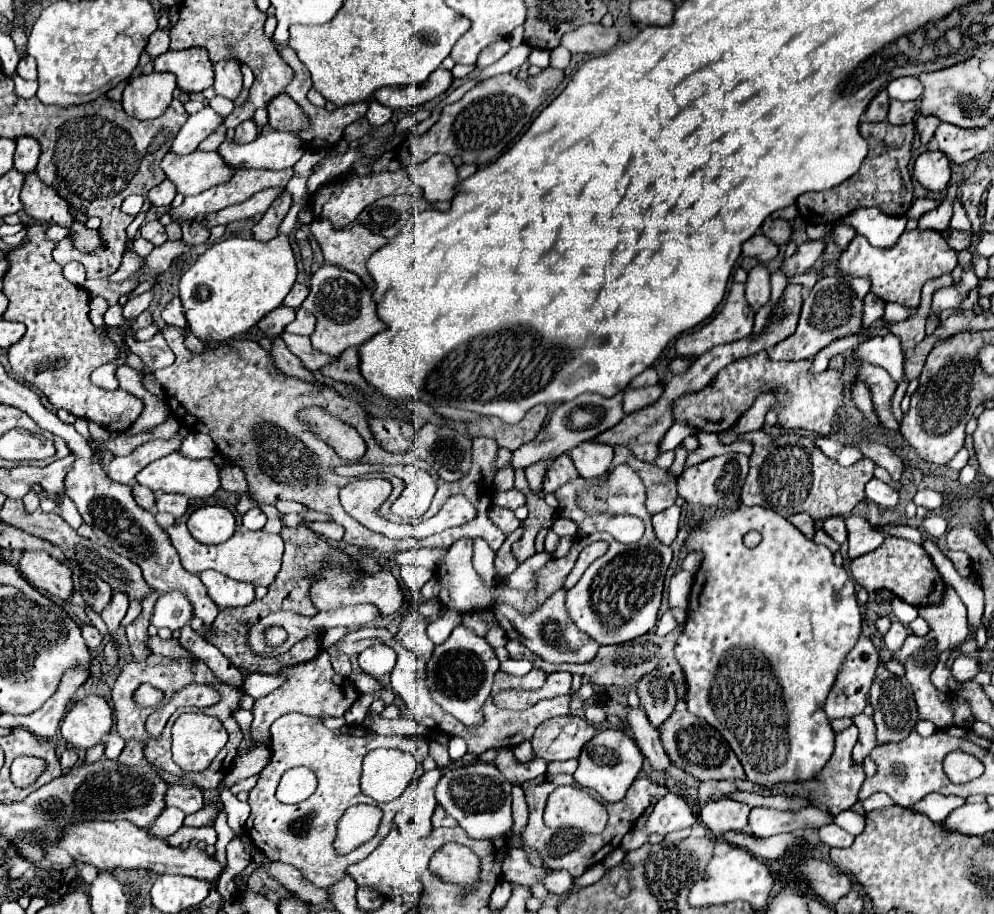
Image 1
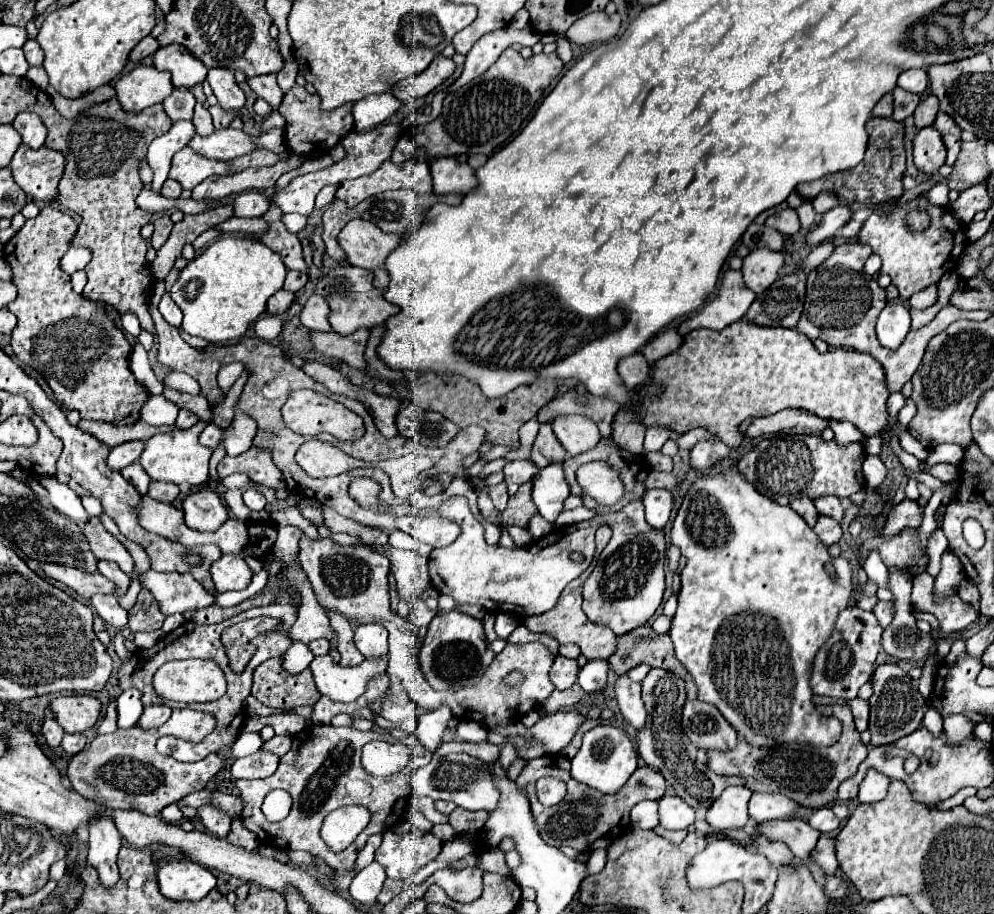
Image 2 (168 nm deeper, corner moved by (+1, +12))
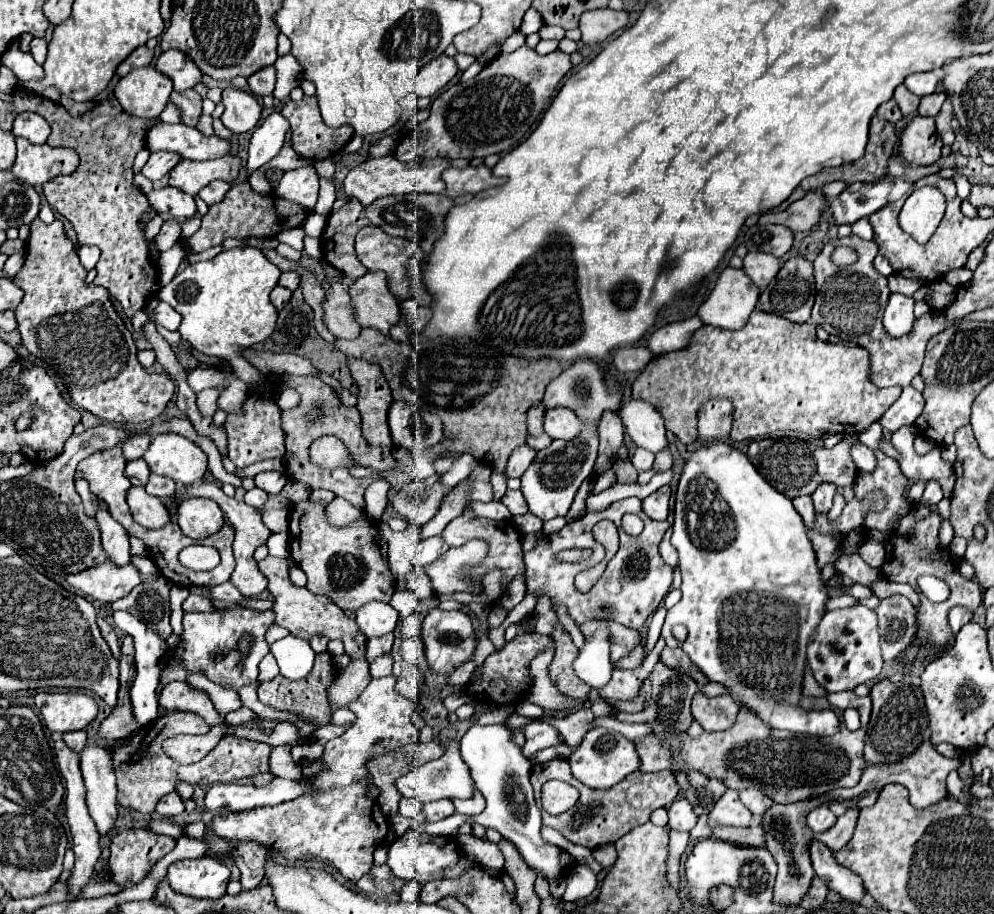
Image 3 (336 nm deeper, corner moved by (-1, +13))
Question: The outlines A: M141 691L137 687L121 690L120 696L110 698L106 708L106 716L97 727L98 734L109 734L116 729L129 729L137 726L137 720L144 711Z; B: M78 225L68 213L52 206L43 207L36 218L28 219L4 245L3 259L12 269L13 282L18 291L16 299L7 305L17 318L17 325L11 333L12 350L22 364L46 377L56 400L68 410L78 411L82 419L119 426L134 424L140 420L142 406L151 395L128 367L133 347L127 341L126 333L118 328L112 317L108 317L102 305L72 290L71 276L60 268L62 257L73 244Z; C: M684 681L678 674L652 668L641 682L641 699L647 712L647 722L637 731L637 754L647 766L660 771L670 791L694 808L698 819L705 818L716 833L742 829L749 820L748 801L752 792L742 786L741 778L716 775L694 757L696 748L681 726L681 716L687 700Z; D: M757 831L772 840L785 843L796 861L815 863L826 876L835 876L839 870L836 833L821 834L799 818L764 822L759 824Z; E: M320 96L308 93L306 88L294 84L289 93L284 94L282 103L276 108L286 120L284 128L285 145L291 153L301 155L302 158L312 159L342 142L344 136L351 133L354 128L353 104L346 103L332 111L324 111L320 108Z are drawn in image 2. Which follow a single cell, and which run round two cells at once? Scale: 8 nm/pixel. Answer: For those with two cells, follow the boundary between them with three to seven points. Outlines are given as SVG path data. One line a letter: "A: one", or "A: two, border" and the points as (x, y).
A: two, border (117, 699), (116, 724), (119, 727)
B: one
C: two, border (741, 785), (728, 786), (710, 804), (704, 813), (705, 817)
D: two, border (820, 833), (815, 847), (808, 855), (809, 861)
E: one

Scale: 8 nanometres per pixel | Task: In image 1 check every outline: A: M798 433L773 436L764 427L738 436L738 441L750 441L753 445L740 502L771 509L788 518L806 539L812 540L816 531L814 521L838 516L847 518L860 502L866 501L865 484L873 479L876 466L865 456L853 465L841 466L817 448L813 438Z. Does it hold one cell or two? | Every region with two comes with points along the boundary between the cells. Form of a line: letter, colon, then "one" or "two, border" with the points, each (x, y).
A: two, border (788, 518), (797, 512), (806, 512), (814, 520)

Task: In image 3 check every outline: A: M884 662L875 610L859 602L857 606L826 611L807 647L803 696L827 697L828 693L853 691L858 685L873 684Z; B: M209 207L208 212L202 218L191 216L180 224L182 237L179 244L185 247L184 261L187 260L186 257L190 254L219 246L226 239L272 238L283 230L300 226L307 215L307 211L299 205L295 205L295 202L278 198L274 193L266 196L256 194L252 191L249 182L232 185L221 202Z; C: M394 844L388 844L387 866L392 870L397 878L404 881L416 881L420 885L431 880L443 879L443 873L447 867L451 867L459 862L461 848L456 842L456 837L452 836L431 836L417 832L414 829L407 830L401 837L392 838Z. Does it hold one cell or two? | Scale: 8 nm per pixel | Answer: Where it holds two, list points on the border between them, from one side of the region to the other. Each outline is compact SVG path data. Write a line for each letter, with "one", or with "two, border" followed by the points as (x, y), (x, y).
A: two, border (808, 665), (808, 670), (814, 680), (828, 692)
B: two, border (201, 218), (199, 227), (188, 237), (182, 237)
C: one

